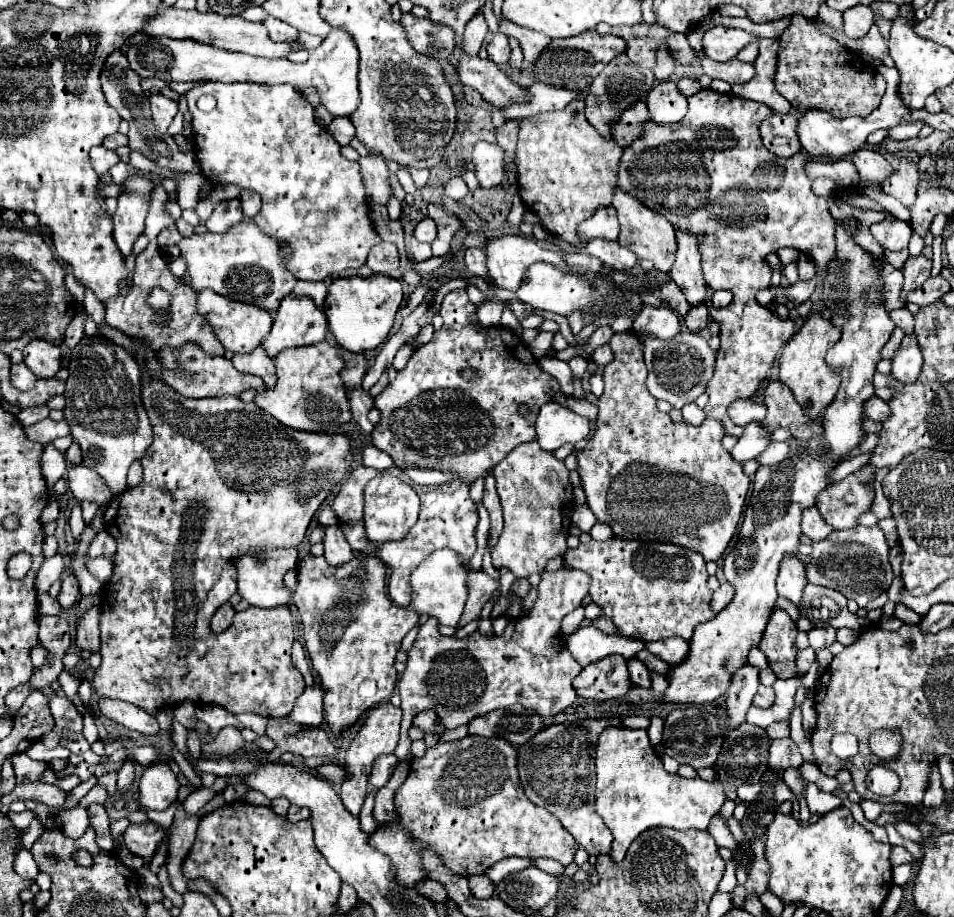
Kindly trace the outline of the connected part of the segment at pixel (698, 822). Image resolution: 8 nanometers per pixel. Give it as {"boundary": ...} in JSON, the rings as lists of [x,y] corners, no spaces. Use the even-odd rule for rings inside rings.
{"boundary":[[[609,726],[603,730],[597,742],[595,754],[597,792],[595,808],[603,818],[605,826],[613,834],[611,858],[623,860],[631,842],[651,826],[669,826],[677,830],[699,828],[705,830],[715,812],[725,802],[725,792],[719,782],[705,782],[701,778],[681,780],[677,774],[667,774],[663,764],[657,760],[653,746],[649,744],[647,730],[633,730],[625,726]],[[675,802],[689,802],[691,806],[679,806]]]}

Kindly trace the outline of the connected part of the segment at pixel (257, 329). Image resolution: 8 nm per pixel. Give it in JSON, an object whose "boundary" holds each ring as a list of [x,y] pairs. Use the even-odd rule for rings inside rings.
{"boundary":[[[195,290],[195,294],[197,294],[197,310],[201,312],[201,316],[205,316],[209,326],[213,326],[213,332],[223,344],[223,348],[233,354],[253,352],[253,348],[257,348],[271,330],[273,314],[267,310],[261,310],[251,304],[235,302],[231,298],[221,298],[219,294],[213,294],[213,290]]]}

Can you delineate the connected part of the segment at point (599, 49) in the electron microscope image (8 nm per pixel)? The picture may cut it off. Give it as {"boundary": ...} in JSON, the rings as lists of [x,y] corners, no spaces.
{"boundary":[[[587,30],[579,36],[553,40],[551,46],[541,54],[537,64],[533,64],[531,68],[539,82],[561,86],[561,88],[571,88],[571,90],[587,90],[589,84],[601,74],[601,70],[625,50],[627,50],[627,42],[623,38],[613,36],[613,34],[601,36],[595,30]]]}

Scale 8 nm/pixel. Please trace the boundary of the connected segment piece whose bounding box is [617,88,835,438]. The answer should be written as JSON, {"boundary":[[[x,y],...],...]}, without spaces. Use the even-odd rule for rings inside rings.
{"boundary":[[[709,88],[697,92],[687,100],[689,110],[679,124],[645,122],[641,138],[631,142],[623,150],[617,174],[617,188],[635,196],[639,202],[647,204],[647,208],[663,214],[667,220],[673,222],[677,230],[695,234],[699,240],[703,276],[709,288],[733,292],[733,302],[729,306],[719,310],[711,308],[711,320],[719,322],[721,328],[721,348],[717,352],[715,374],[705,390],[709,394],[705,414],[721,420],[725,432],[739,438],[743,434],[743,428],[733,426],[733,422],[729,422],[727,406],[739,398],[755,396],[769,368],[773,368],[779,350],[785,346],[785,342],[789,342],[789,338],[795,332],[793,318],[781,318],[769,308],[757,304],[755,300],[755,294],[761,289],[768,288],[771,281],[771,268],[765,263],[765,256],[777,252],[783,246],[789,246],[813,256],[817,270],[825,270],[827,262],[835,254],[835,218],[829,214],[827,198],[813,194],[811,180],[805,176],[803,170],[803,156],[797,154],[791,158],[779,158],[763,146],[759,126],[765,118],[771,116],[771,108],[767,104],[745,100],[733,94],[719,94]],[[675,164],[695,168],[697,172],[693,176],[701,178],[701,186],[683,186],[671,192],[661,192],[659,166],[663,172],[663,166]]]}

